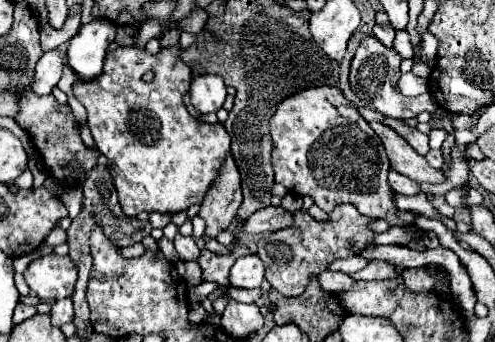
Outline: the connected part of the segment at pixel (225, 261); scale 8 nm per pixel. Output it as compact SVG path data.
M245 245L235 247L227 255L215 255L215 253L207 251L207 249L203 249L201 257L197 259L201 269L203 269L203 279L205 281L215 281L219 285L227 285L227 273L229 273L231 265L243 255L251 255L251 249L245 247Z

